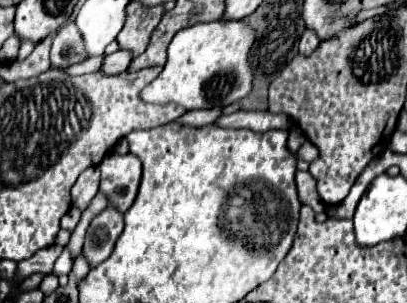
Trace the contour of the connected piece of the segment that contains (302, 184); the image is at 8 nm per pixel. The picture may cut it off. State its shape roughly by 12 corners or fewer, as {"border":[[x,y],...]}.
{"border":[[297,171],[297,191],[303,205],[317,213],[325,209],[317,195],[315,179]]}

